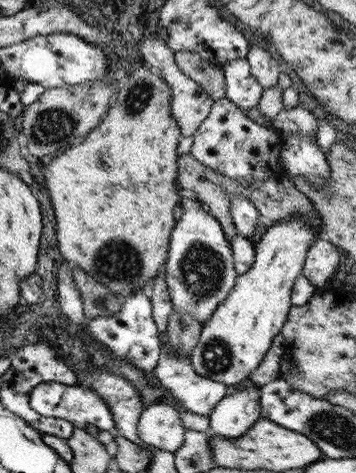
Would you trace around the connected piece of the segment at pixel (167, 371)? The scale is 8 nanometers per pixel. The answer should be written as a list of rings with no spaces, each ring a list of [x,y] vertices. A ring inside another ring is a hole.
[[[164,332],[160,334],[161,352],[156,366],[152,370],[152,374],[160,381],[160,384],[172,395],[174,402],[180,404],[182,408],[188,409],[188,412],[207,416],[210,409],[225,395],[225,385],[221,382],[213,381],[208,377],[197,375],[192,368],[189,354],[175,355],[175,350],[166,343],[162,343]]]

